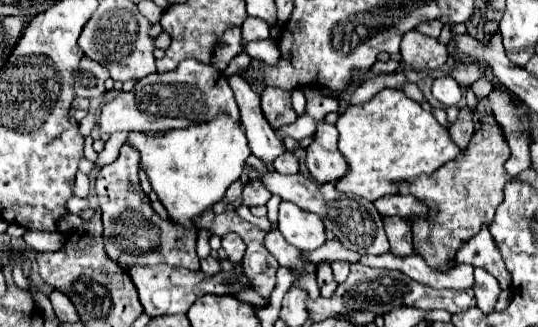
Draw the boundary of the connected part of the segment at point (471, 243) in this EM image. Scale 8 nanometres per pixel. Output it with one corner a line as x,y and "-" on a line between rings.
483,227
477,237
469,239
457,251
455,263
457,265
459,263
473,263
473,267
485,269
487,273
491,273
499,281
501,289
509,289
509,285
511,285
509,271
501,259
501,253
497,251
497,245
493,245
493,237
491,237
487,227

